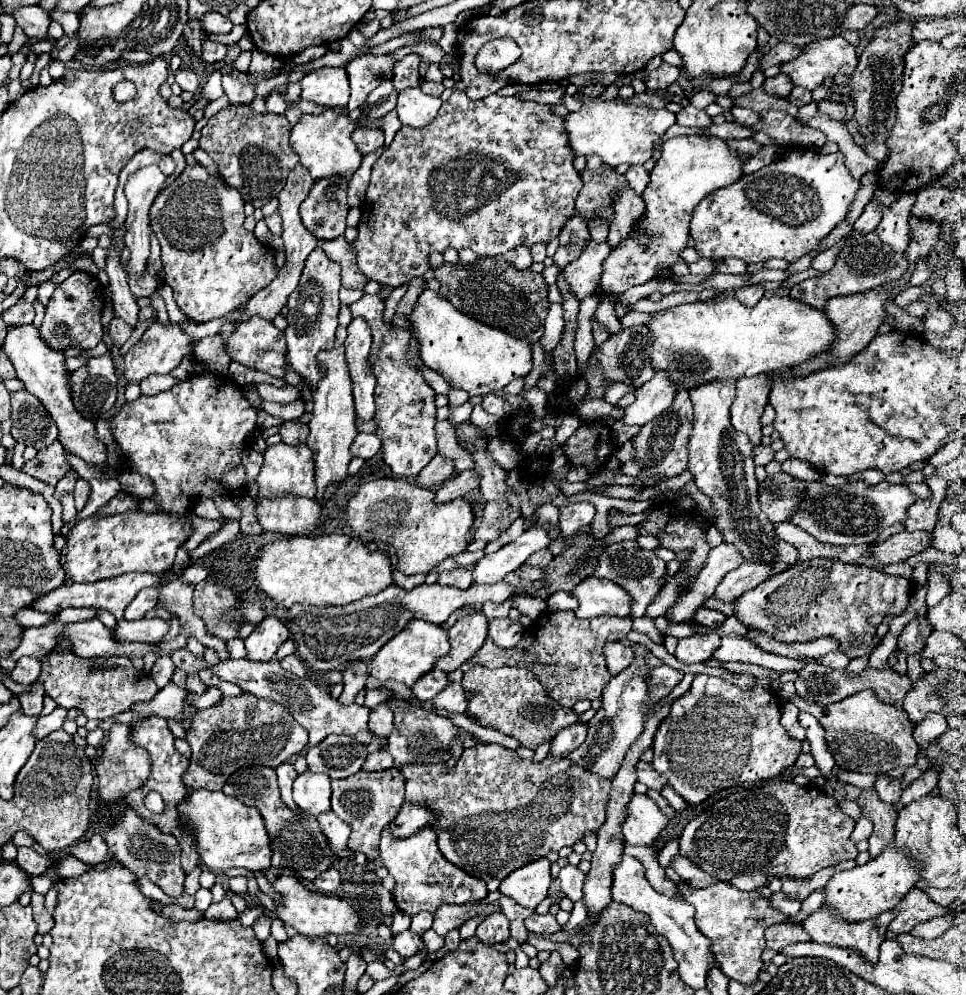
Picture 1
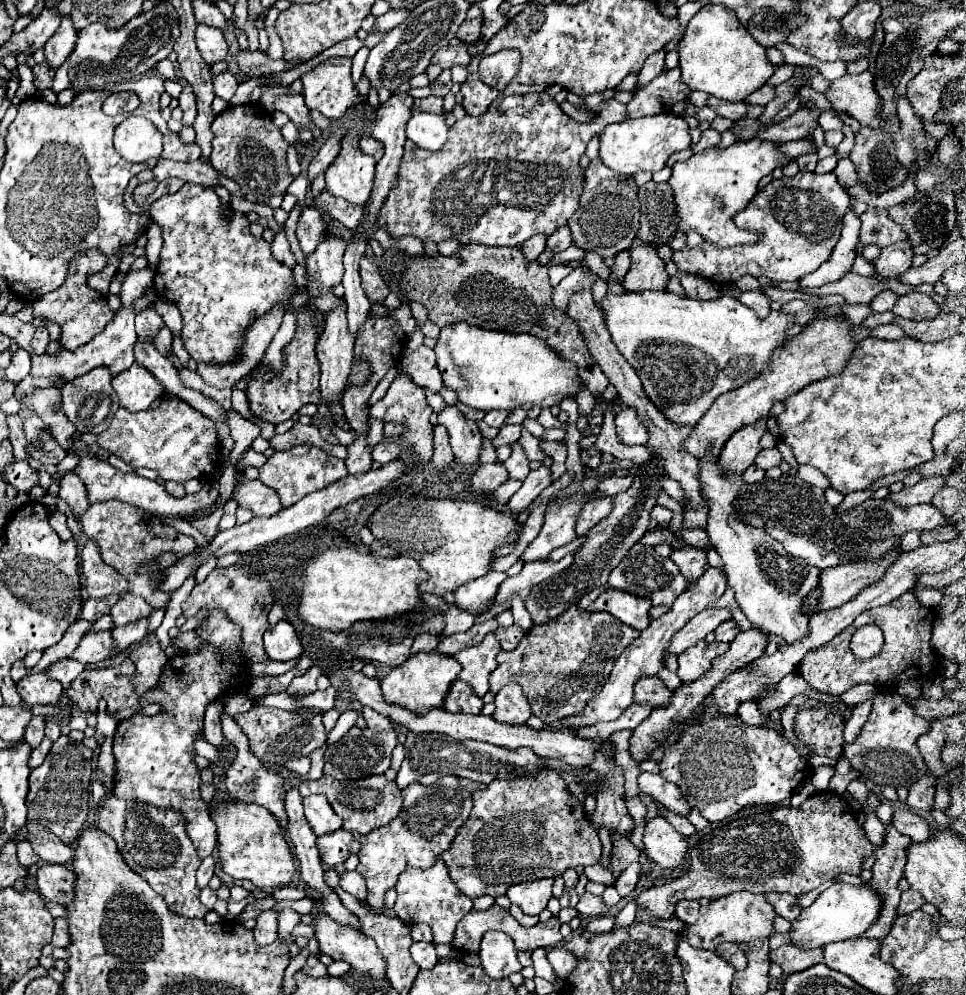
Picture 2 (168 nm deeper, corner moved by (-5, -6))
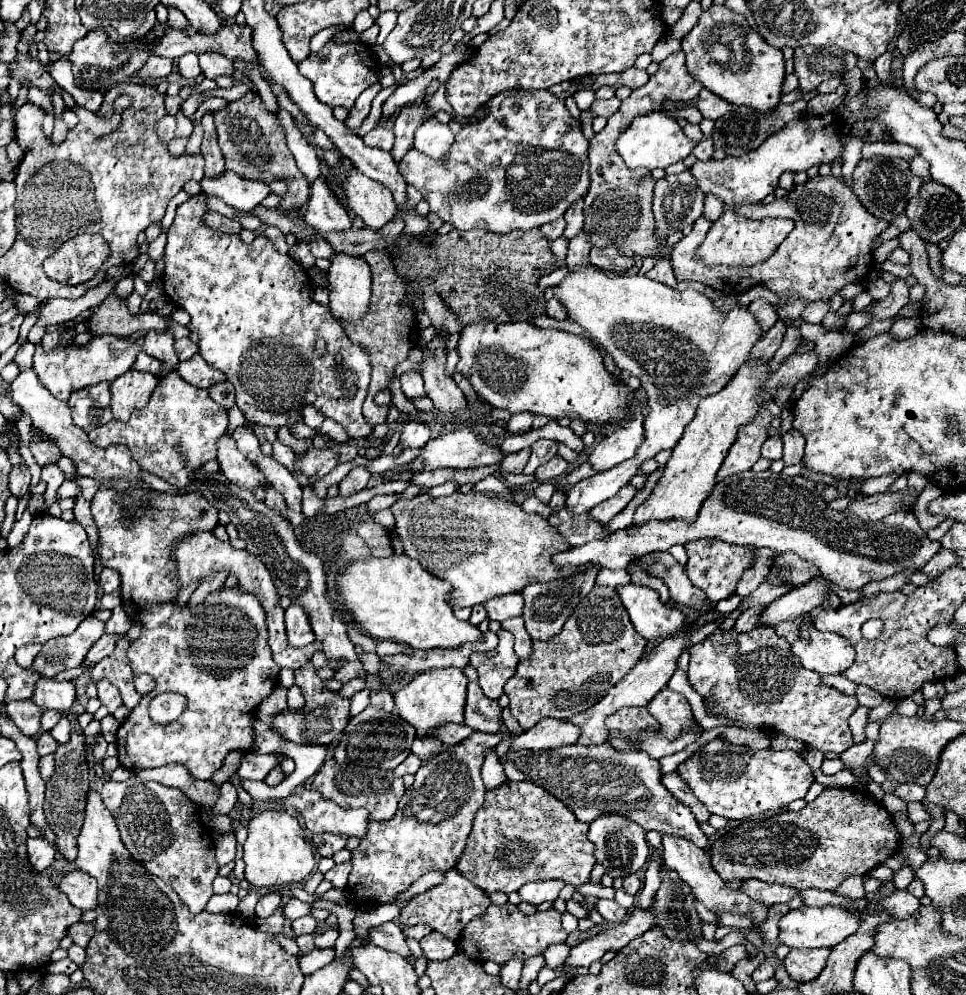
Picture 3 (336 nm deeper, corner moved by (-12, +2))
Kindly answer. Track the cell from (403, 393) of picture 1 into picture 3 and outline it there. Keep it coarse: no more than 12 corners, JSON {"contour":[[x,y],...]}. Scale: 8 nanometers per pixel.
{"contour":[[419,372],[401,374],[401,390],[407,400],[425,398]]}

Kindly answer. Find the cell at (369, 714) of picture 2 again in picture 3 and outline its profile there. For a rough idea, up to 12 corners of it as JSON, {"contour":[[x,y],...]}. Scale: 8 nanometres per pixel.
{"contour":[[373,690],[371,706],[391,712],[393,694],[389,690]]}

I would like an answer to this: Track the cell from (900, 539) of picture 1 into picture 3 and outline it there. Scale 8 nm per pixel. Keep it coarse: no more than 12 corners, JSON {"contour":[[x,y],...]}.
{"contour":[[823,576],[767,604],[759,626],[799,618],[831,592]]}

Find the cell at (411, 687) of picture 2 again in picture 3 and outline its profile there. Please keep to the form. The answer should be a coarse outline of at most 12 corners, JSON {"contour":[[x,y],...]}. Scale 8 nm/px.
{"contour":[[461,668],[419,672],[395,692],[395,710],[427,730],[463,722]]}

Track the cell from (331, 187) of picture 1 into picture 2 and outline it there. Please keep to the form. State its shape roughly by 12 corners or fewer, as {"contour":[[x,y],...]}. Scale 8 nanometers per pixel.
{"contour":[[316,208],[298,220],[296,238],[308,256],[316,250],[328,224]]}

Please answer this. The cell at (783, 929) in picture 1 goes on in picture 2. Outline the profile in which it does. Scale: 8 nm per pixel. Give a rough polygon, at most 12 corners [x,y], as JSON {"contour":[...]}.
{"contour":[[784,944],[770,958],[788,976],[820,964],[820,948]]}

